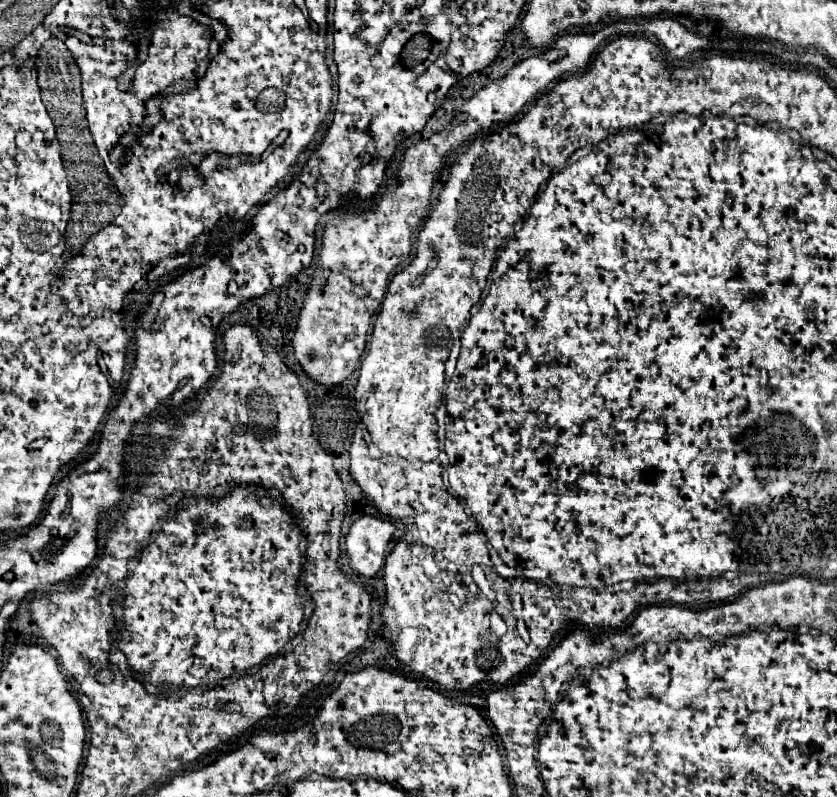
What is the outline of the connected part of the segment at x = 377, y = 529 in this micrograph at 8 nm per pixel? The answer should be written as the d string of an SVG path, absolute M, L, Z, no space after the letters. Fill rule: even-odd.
M376 516L358 518L346 534L346 554L352 570L372 578L386 560L386 548L394 538L396 526Z

